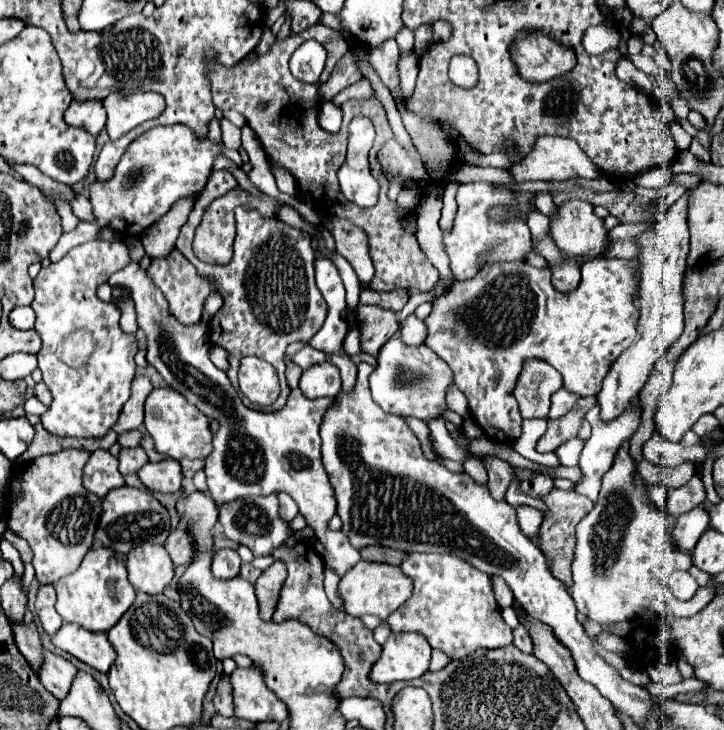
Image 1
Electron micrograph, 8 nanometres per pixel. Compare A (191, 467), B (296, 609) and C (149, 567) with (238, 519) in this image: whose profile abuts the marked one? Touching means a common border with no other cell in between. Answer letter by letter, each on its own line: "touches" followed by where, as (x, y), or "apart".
A: apart
B: touches (276, 548)
C: apart

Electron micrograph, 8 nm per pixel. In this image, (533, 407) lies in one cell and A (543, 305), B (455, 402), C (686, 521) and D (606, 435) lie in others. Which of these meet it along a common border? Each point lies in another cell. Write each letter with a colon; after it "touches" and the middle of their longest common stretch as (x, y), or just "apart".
A: touches (520, 372)
B: apart
C: apart
D: apart

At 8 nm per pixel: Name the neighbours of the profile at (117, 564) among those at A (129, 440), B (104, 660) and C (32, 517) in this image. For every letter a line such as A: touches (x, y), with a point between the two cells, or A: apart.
A: apart
B: touches (85, 627)
C: touches (77, 567)

